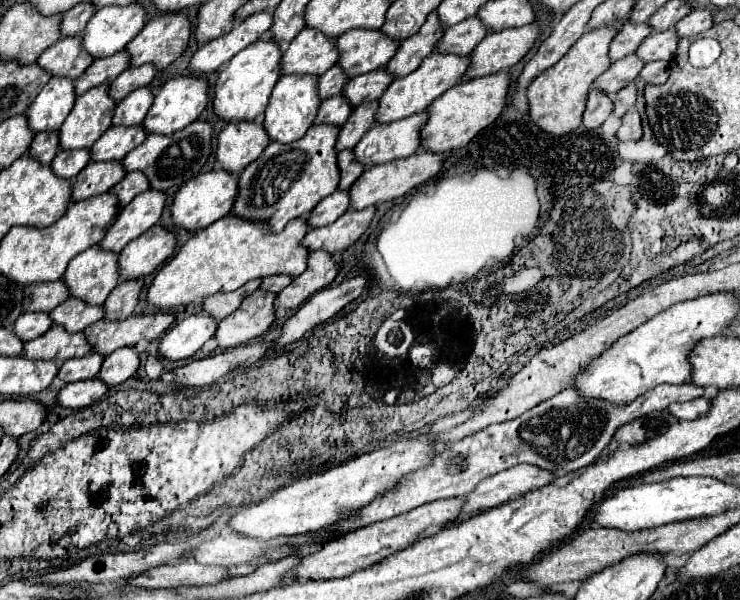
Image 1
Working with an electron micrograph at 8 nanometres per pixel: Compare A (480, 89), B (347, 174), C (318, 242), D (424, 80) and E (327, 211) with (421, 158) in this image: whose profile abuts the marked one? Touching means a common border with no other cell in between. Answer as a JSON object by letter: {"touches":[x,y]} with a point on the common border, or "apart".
{"A":{"touches":[431,152]},"B":{"touches":[356,179]},"C":{"touches":[361,209]},"D":"apart","E":{"touches":[349,199]}}

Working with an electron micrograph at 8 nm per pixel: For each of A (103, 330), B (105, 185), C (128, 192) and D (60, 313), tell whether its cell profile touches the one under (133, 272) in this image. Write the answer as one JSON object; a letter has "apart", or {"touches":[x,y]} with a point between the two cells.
{"A":"apart","B":"apart","C":"apart","D":"apart"}

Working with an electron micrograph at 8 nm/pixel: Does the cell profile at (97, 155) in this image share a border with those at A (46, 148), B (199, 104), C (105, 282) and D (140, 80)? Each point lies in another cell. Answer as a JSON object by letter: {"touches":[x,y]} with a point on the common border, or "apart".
{"A":"apart","B":{"touches":[143,130]},"C":"apart","D":"apart"}

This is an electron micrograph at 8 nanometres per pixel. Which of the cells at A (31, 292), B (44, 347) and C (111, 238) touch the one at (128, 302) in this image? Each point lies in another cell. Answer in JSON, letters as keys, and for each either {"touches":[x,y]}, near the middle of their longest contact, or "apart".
{"A":"apart","B":"apart","C":"apart"}

